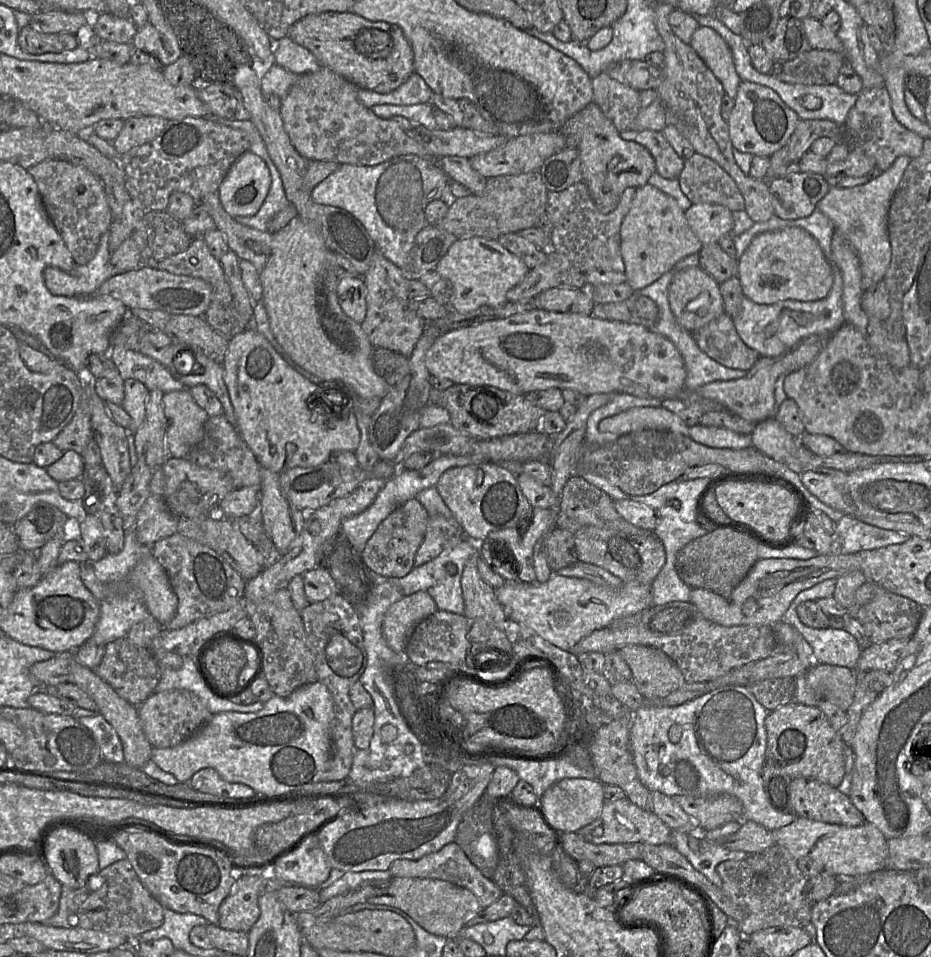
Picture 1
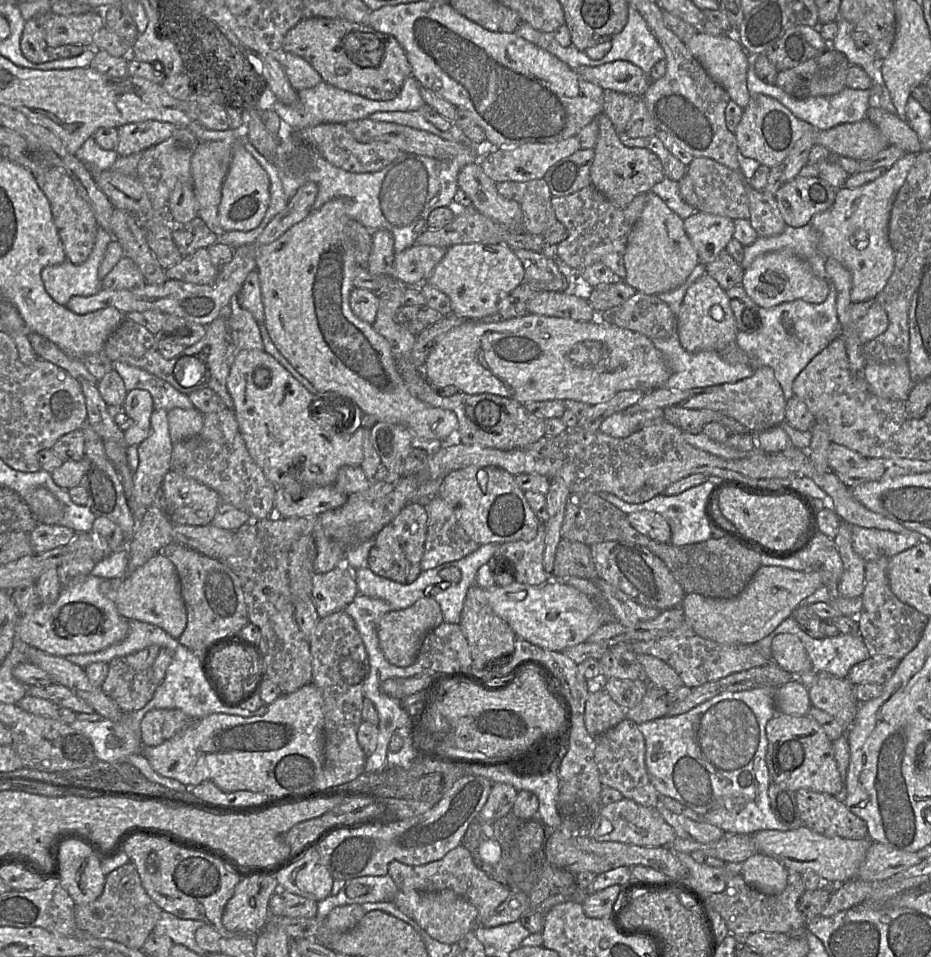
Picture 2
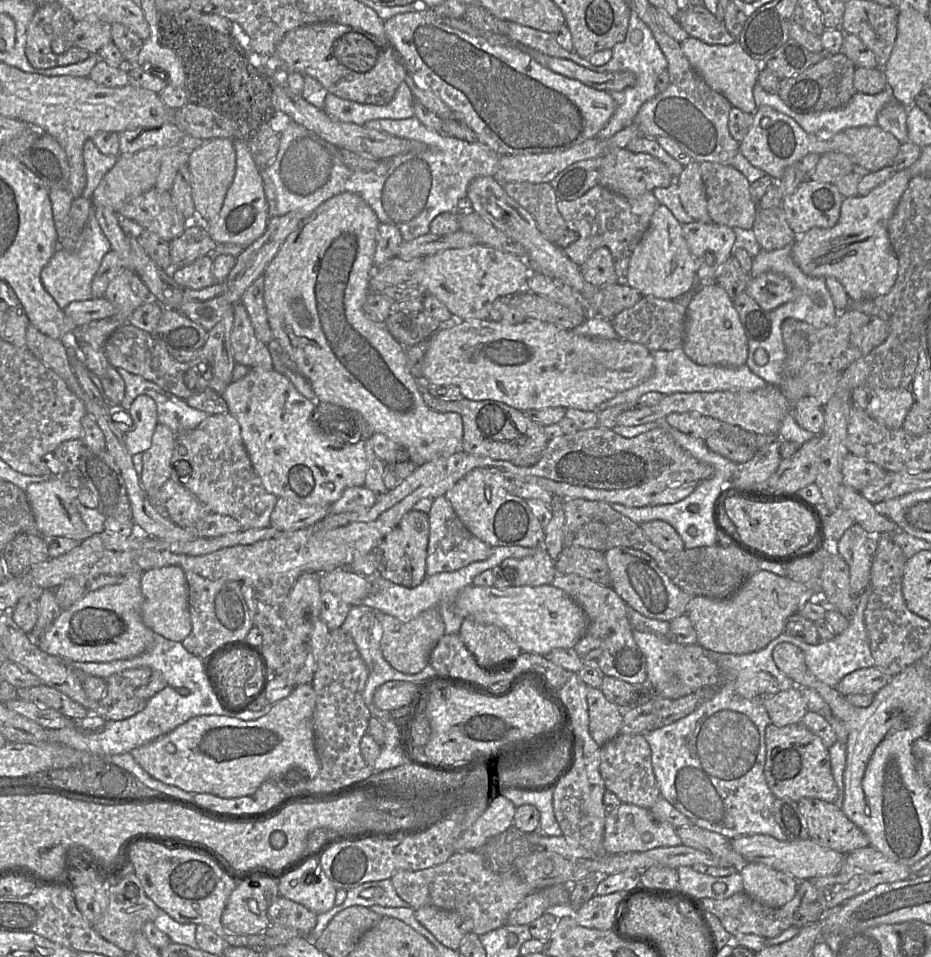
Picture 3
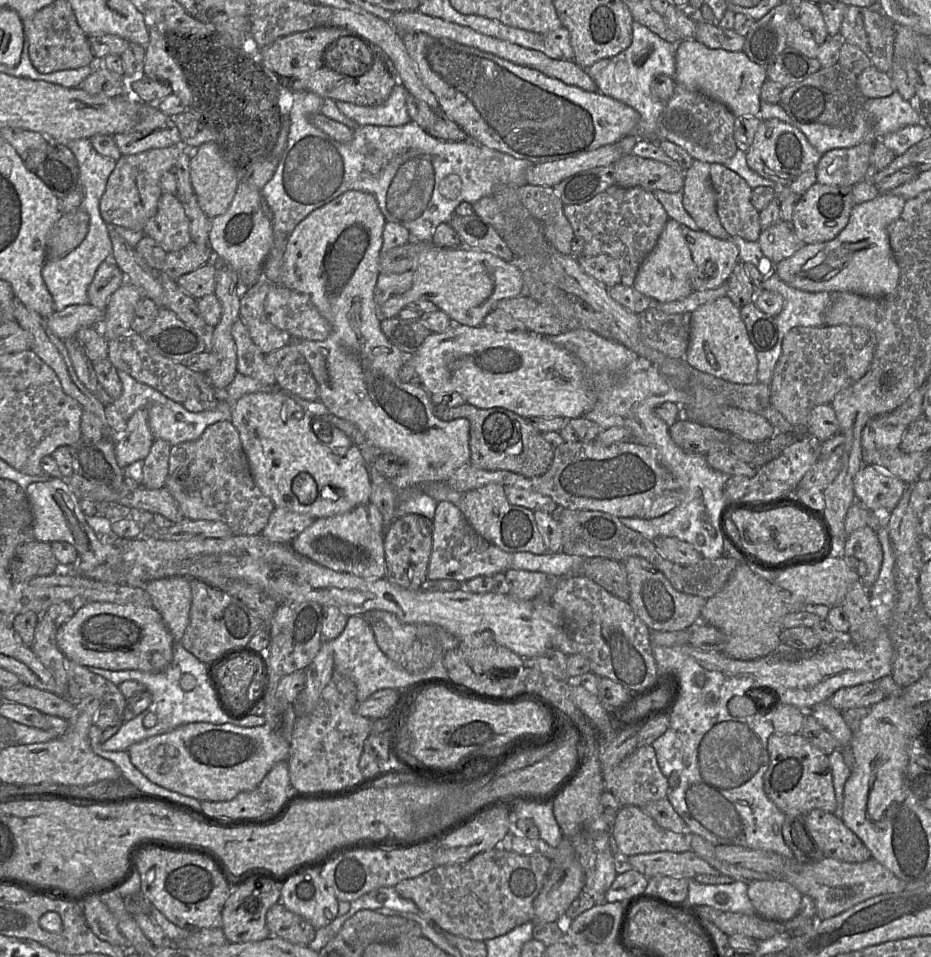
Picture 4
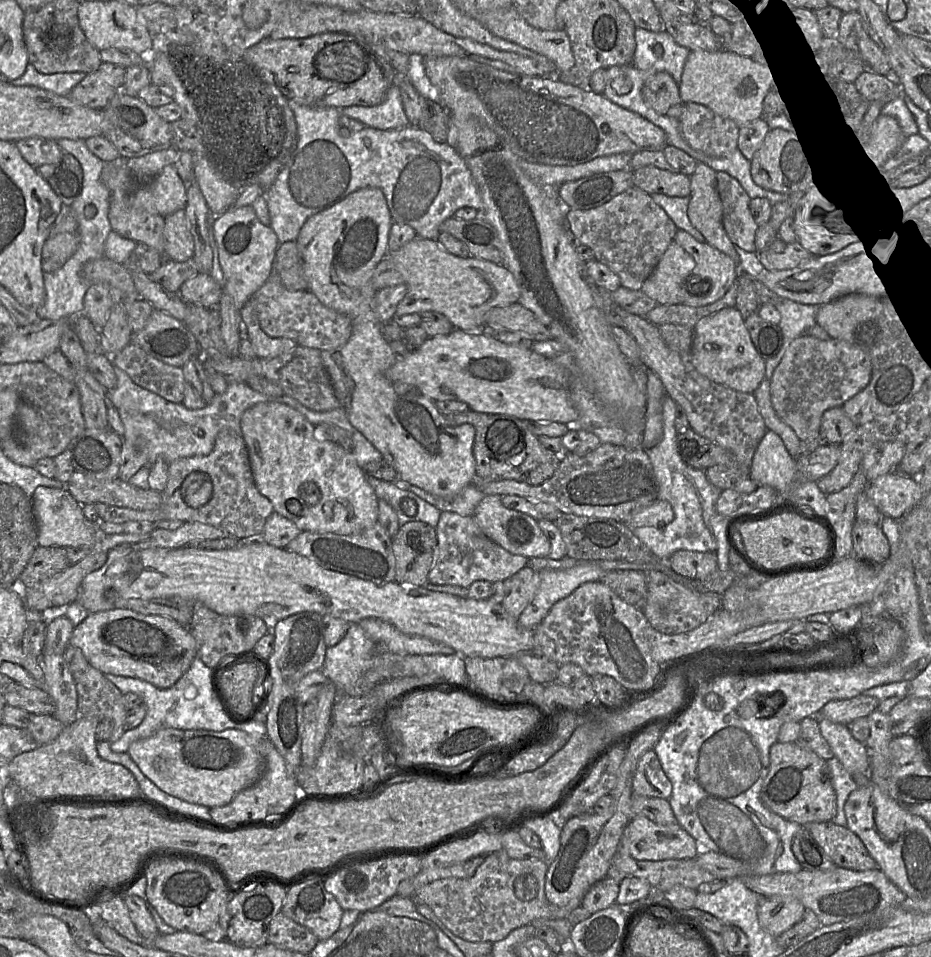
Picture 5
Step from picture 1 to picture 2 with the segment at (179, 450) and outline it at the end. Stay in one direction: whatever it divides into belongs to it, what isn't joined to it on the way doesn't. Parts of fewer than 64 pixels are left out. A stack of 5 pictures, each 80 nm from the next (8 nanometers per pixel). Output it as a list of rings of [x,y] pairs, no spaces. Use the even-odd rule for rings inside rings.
[[[173,408],[167,412],[169,433],[172,443],[189,439],[203,427],[204,415],[195,408]]]

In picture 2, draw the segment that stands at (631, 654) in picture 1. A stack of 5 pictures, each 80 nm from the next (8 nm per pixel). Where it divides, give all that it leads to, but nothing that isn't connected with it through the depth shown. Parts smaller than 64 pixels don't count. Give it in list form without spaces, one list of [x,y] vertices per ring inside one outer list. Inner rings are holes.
[[[637,654],[637,657],[644,671],[644,680],[650,686],[676,690],[684,685],[677,672],[664,661],[649,654]]]

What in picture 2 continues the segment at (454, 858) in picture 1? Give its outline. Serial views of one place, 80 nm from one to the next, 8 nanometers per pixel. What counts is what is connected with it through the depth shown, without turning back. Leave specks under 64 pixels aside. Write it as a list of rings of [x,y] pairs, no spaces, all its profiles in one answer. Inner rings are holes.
[[[459,845],[449,851],[442,859],[425,865],[410,866],[398,861],[392,861],[389,864],[388,874],[399,891],[435,892],[452,890],[476,907],[478,924],[489,918],[511,894],[511,889],[507,885],[491,879],[476,866],[470,852],[463,845]]]

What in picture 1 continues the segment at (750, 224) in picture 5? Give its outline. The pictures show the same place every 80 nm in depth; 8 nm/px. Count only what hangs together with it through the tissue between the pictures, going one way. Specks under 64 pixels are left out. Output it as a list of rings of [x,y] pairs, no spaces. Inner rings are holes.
[[[698,153],[684,160],[678,176],[680,188],[692,204],[709,203],[726,207],[731,212],[745,210],[745,201],[732,177],[715,161]]]

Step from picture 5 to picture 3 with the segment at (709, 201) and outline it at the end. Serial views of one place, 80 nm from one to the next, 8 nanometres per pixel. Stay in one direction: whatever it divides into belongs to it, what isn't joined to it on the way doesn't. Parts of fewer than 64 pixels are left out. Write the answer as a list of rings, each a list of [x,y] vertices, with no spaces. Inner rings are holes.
[[[696,161],[684,167],[677,180],[679,198],[685,211],[695,220],[702,223],[712,222],[707,210],[707,197],[702,181],[700,165]]]

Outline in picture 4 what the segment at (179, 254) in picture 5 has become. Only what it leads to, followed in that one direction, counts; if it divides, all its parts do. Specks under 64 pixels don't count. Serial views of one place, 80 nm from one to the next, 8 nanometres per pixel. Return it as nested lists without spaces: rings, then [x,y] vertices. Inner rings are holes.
[[[162,193],[157,211],[146,222],[143,233],[153,238],[167,254],[185,248],[192,242],[185,205],[176,195]]]

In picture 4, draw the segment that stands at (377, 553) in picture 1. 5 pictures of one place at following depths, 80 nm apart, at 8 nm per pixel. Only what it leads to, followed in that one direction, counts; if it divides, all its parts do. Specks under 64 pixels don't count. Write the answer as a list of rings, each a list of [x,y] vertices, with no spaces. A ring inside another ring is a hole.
[[[418,514],[395,518],[384,534],[385,579],[405,589],[421,589],[427,579],[432,544],[433,522],[430,519]]]

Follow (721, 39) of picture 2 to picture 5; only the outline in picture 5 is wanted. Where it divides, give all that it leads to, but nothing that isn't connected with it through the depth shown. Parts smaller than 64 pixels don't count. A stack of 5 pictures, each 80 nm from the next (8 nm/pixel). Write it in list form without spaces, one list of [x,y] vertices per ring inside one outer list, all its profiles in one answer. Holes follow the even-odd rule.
[[[690,50],[678,84],[679,93],[682,103],[701,104],[740,127],[762,117],[763,101],[775,74],[775,68],[759,69],[750,59],[734,53]]]

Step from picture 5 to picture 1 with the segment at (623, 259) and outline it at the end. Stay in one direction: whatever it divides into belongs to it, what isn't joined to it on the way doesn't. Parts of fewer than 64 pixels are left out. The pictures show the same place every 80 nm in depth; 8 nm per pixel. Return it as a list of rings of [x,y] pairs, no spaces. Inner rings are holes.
[[[582,181],[563,191],[548,191],[546,215],[552,224],[550,249],[565,255],[571,264],[582,272],[599,267],[624,273],[621,225],[631,207],[635,190],[631,187],[626,188],[616,208],[609,213],[602,213],[597,208],[587,186]]]

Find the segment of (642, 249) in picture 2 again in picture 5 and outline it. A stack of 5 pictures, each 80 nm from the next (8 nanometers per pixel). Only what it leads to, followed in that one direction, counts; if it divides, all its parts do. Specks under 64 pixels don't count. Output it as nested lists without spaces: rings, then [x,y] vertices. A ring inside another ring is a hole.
[[[672,241],[651,275],[645,280],[641,291],[661,305],[682,303],[682,286],[691,279],[689,276],[695,268],[695,261],[680,245]]]

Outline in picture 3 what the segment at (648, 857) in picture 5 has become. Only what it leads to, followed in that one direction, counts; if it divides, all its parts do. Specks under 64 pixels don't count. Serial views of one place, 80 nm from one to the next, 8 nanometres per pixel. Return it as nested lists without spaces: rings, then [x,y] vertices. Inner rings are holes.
[[[621,803],[606,815],[604,829],[604,848],[606,853],[645,852],[660,847],[673,847],[682,844],[676,828],[666,822],[657,821],[650,809],[630,803]]]

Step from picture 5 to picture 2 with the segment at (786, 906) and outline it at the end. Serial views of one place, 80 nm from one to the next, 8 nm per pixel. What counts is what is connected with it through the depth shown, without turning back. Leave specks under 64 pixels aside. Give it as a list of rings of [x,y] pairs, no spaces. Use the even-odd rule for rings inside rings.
[[[756,853],[744,861],[741,875],[752,888],[767,895],[777,895],[787,885],[788,870],[772,857]]]

